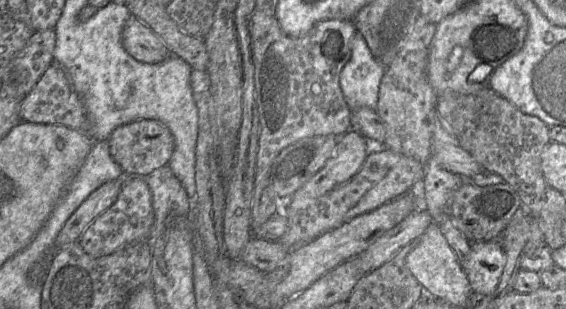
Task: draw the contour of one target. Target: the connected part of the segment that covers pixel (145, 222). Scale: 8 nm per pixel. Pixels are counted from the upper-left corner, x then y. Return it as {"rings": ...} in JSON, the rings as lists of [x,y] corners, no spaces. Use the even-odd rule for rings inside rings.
{"rings":[[[127,176],[117,200],[83,232],[78,242],[91,257],[112,254],[125,245],[149,237],[154,223],[152,194],[144,177]]]}

